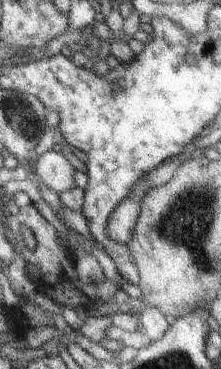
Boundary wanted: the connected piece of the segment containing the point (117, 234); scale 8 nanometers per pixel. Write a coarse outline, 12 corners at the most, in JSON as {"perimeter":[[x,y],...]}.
{"perimeter":[[122,199],[106,218],[106,236],[126,244],[139,202]]}

